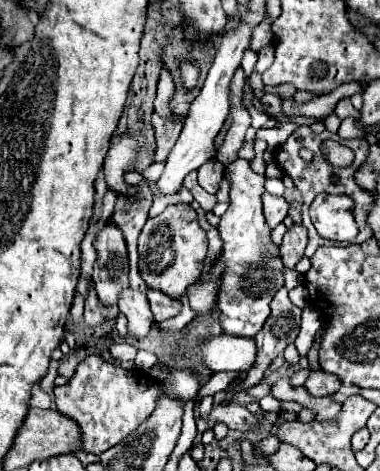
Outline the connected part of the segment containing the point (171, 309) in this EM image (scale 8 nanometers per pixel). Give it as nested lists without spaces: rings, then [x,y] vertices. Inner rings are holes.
[[[148,289],[148,301],[150,301],[150,309],[154,313],[154,321],[156,323],[178,315],[178,311],[182,307],[180,299],[168,299],[158,289]]]

